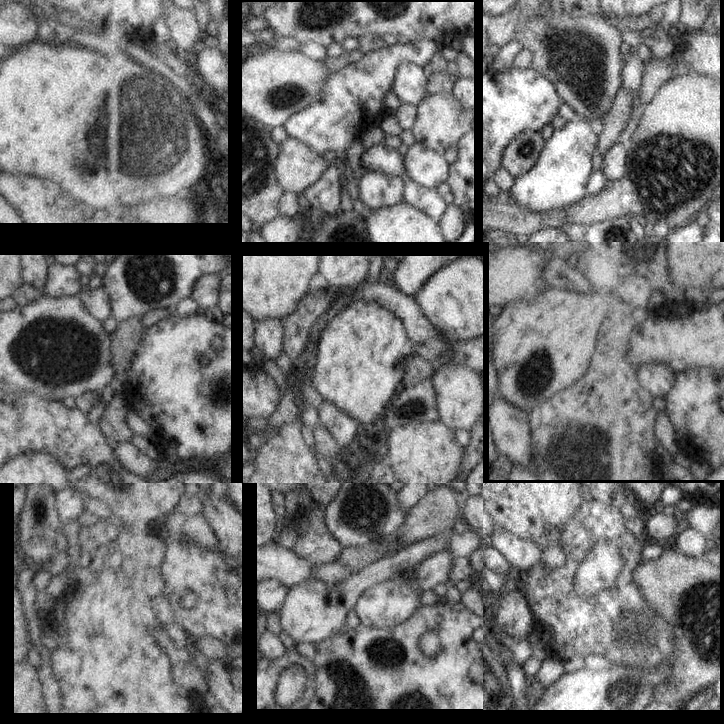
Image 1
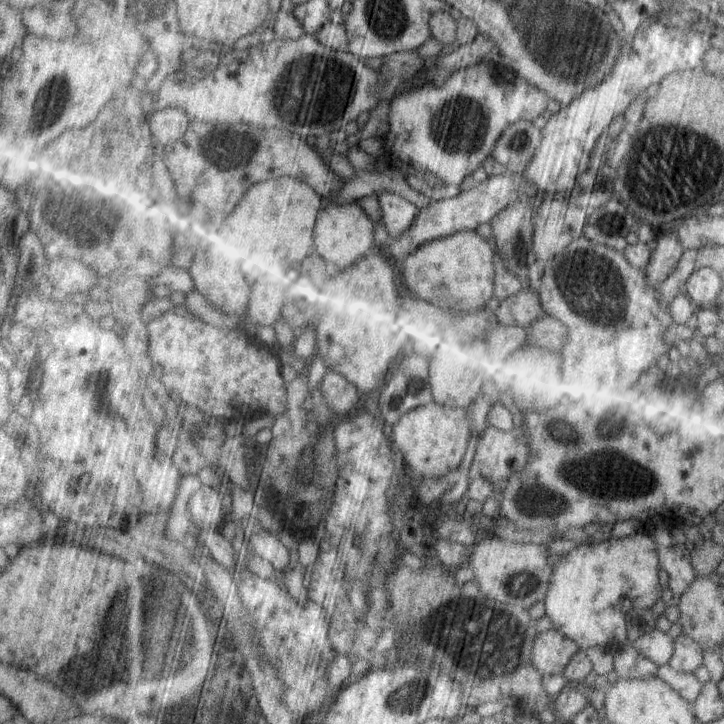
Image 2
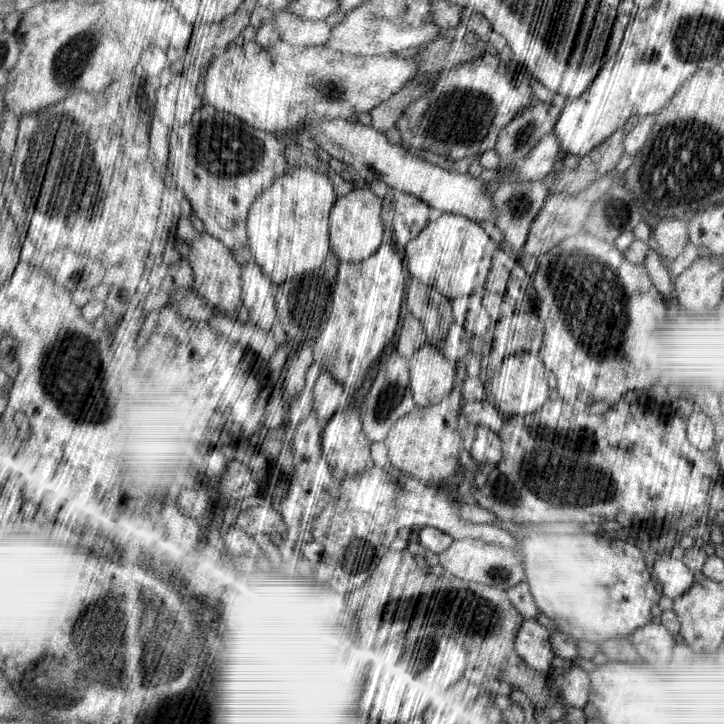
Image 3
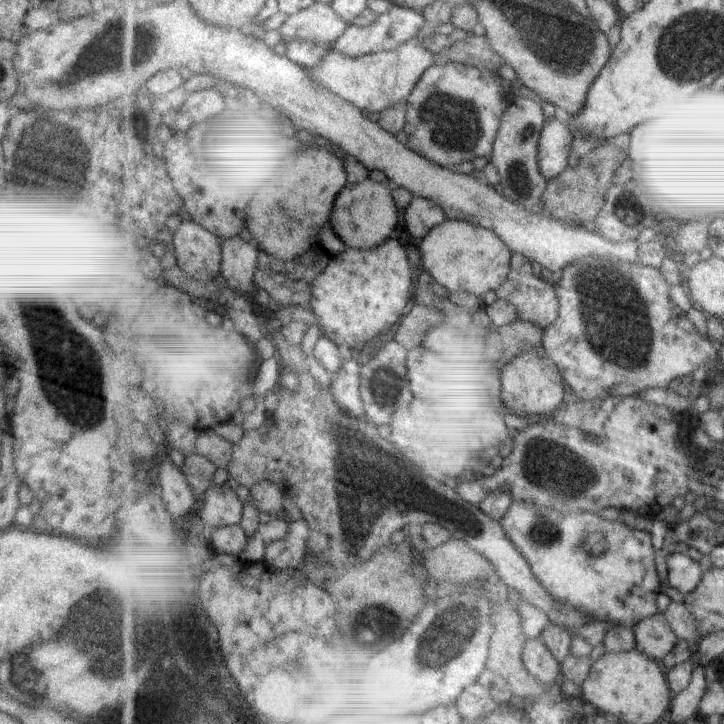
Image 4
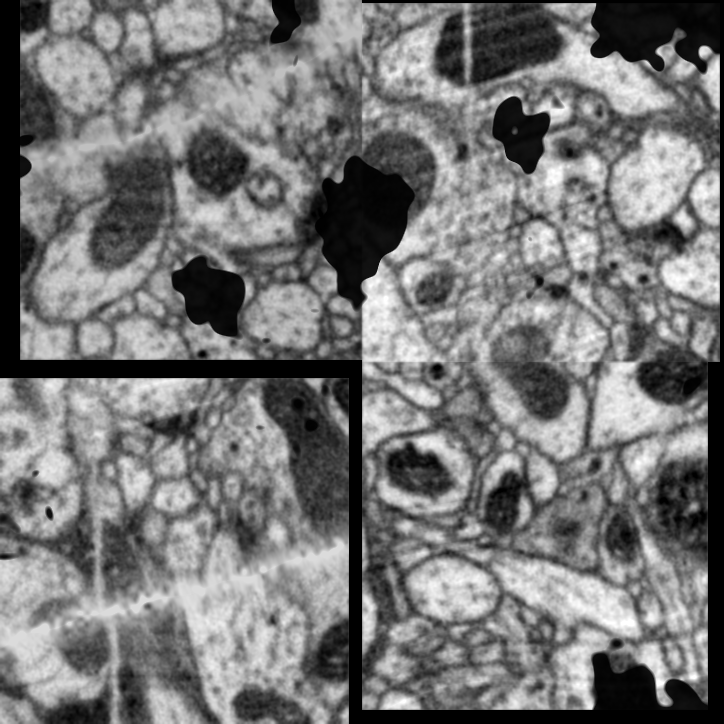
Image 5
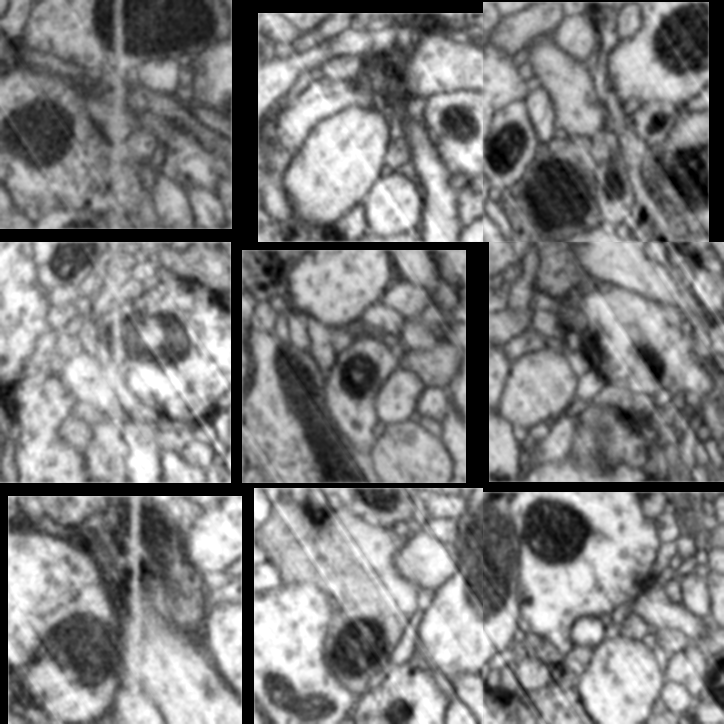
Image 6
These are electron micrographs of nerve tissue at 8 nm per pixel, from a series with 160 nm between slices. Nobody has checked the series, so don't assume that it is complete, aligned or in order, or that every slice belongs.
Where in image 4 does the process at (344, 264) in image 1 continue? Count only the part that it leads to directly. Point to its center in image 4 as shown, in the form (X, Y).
(365, 215)

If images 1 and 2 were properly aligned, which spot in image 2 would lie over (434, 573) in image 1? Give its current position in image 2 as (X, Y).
(653, 344)

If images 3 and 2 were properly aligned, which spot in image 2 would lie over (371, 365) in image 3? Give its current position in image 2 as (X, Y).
(381, 352)

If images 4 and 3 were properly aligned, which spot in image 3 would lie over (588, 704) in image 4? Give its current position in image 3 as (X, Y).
(585, 701)

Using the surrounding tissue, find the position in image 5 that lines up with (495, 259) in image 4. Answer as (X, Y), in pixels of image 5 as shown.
(480, 598)

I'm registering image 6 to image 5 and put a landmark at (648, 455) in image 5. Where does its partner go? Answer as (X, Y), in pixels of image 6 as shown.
(647, 131)

